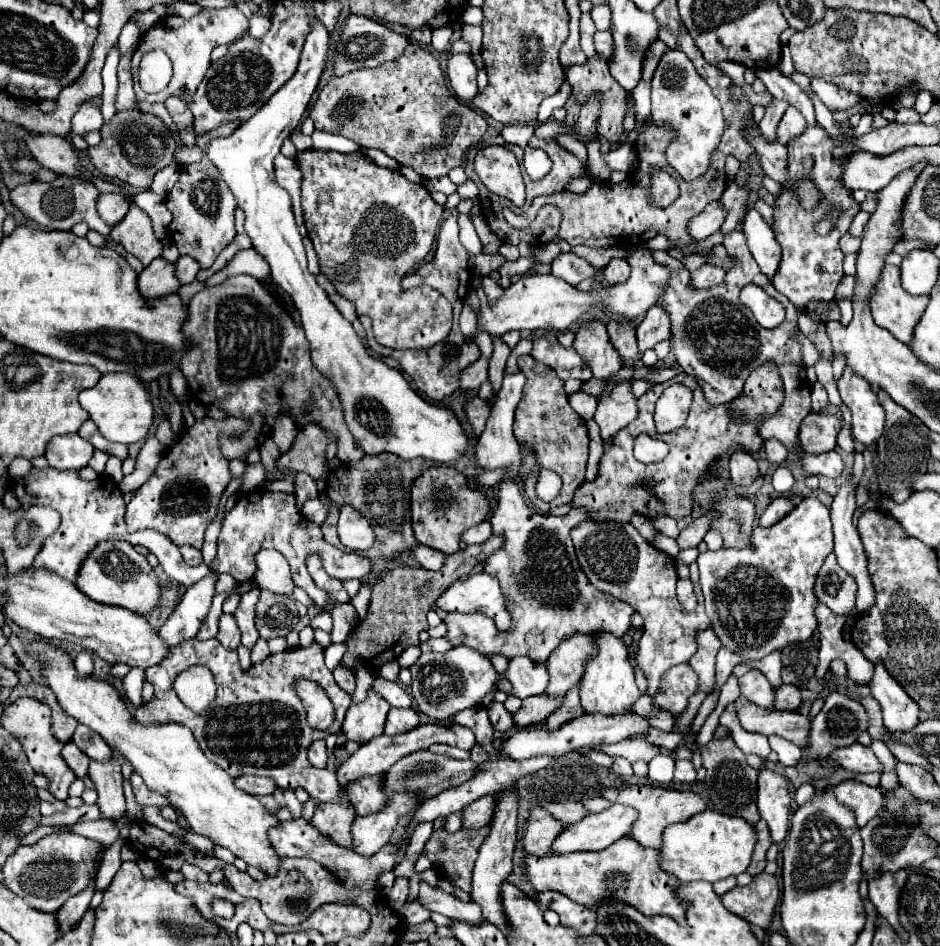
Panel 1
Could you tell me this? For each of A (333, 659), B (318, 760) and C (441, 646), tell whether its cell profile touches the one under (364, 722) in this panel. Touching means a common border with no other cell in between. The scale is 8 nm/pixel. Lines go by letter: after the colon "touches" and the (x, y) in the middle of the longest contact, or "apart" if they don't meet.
A: apart
B: apart
C: apart

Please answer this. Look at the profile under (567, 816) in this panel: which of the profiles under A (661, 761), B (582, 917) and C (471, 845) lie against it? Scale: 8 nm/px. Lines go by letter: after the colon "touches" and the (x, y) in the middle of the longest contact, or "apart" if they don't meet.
A: apart
B: apart
C: apart

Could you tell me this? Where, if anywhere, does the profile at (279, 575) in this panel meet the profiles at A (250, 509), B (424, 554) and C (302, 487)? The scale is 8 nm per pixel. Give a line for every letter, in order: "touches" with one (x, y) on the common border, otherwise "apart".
A: touches (281, 554)
B: apart
C: apart

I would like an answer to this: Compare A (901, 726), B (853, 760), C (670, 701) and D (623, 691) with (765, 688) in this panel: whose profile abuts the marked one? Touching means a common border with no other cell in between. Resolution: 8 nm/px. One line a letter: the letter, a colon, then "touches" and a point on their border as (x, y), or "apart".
A: apart
B: apart
C: apart
D: apart

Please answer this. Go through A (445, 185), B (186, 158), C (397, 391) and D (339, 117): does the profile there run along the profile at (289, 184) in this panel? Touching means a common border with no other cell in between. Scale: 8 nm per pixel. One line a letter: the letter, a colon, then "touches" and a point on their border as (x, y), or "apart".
A: apart
B: apart
C: touches (287, 194)
D: apart

